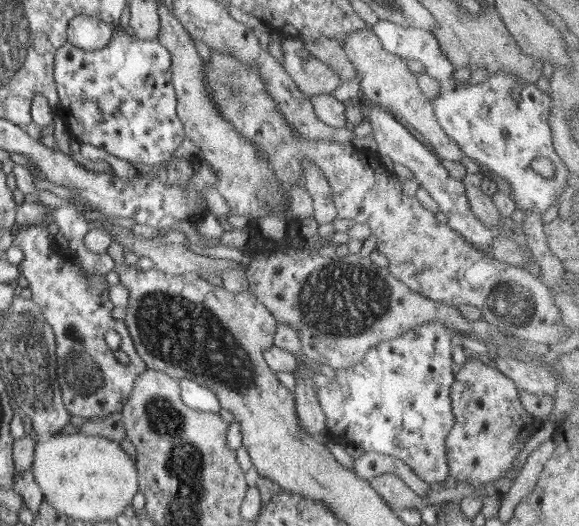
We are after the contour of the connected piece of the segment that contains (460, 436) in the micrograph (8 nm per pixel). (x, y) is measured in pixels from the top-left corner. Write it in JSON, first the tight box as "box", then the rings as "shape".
{"box":[445,358,537,489],"shape":[[[471,358],[456,368],[454,377],[450,388],[455,425],[445,441],[449,472],[457,483],[483,489],[507,476],[537,425],[521,404],[514,381],[497,368]]]}

